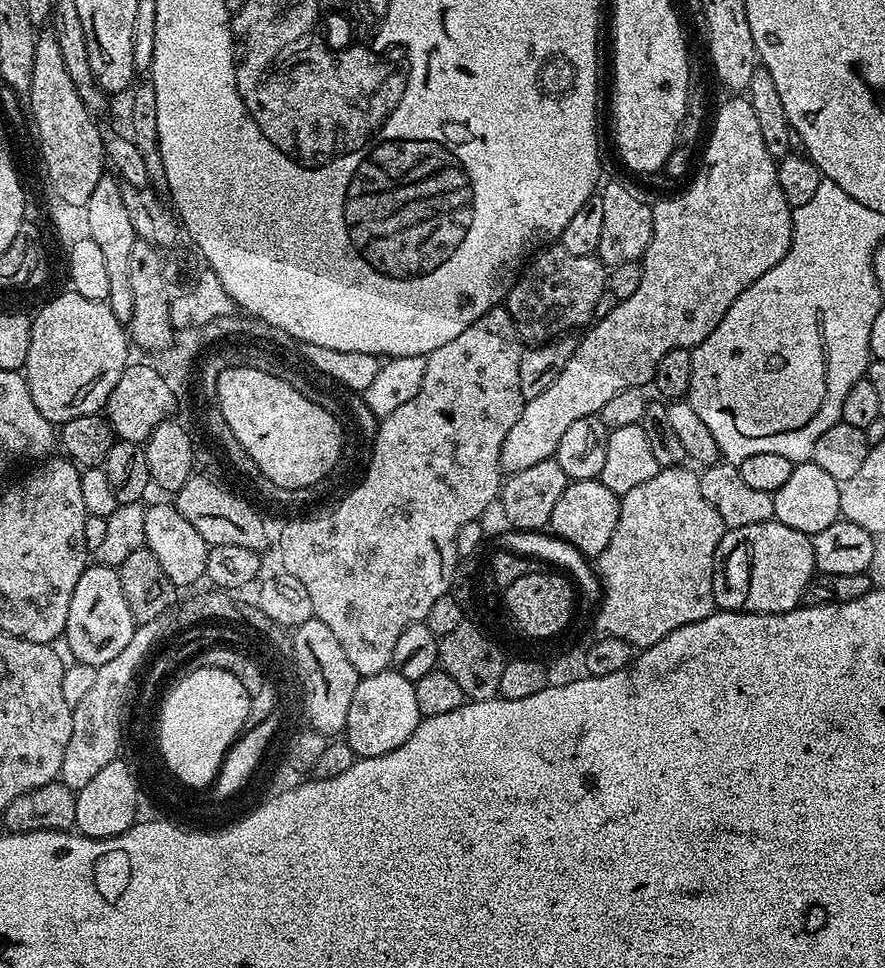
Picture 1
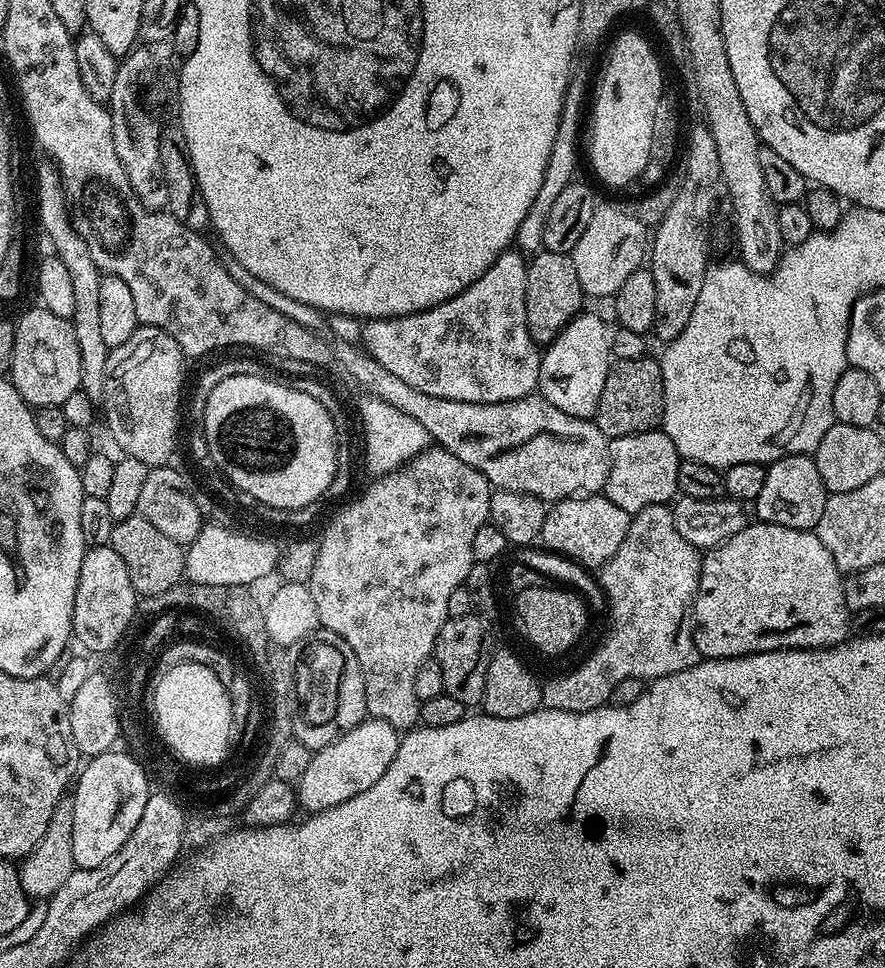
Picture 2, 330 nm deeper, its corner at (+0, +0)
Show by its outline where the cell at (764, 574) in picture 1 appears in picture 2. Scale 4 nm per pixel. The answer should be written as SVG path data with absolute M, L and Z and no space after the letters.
M750 522L742 530L738 530L738 534L734 534L734 538L722 542L717 548L709 548L703 553L696 601L692 607L692 637L696 643L696 651L706 660L725 660L735 656L749 656L755 652L769 652L783 648L832 648L836 644L843 644L850 636L850 613L844 597L844 581L845 577L842 575L840 567L834 562L830 550L826 550L826 546L822 546L815 531Z

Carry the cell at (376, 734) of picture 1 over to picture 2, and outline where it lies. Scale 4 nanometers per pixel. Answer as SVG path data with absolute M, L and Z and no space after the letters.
M366 718L354 730L342 734L342 738L330 742L330 746L315 749L306 774L298 782L299 807L308 814L321 812L354 798L354 794L362 794L362 790L370 790L386 774L386 766L394 762L400 737L401 733L390 722Z

